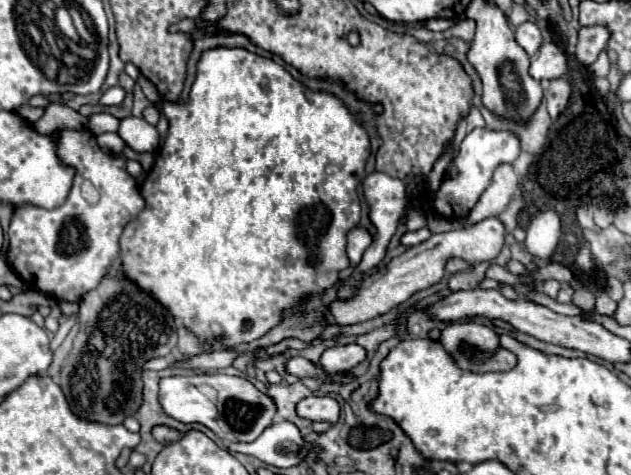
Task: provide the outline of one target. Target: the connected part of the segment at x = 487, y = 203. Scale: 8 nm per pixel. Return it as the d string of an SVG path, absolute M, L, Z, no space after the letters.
M501 165L493 175L491 185L483 191L477 205L465 217L463 227L471 227L471 225L475 225L483 219L501 215L507 209L507 205L509 205L517 187L519 187L519 177L515 175L513 167L511 165Z

